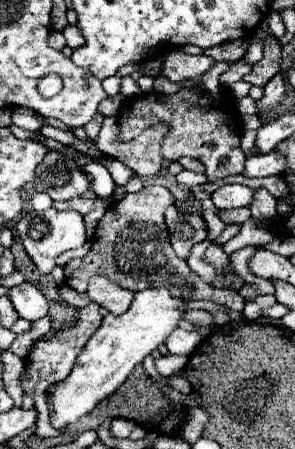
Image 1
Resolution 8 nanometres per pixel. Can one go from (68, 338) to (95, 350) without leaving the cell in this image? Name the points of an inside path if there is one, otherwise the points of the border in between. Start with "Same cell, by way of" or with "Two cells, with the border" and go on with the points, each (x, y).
Two cells, with the border (48, 414), (48, 389), (53, 384), (58, 384), (69, 376), (77, 356), (87, 345), (89, 338), (99, 329), (104, 317)

